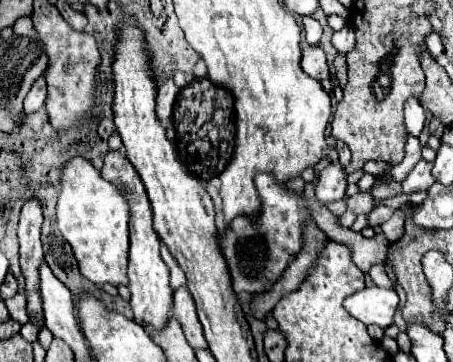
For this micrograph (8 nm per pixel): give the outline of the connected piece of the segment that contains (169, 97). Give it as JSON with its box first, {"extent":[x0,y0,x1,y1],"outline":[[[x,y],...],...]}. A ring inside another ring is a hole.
{"extent":[155,77,179,121],"outline":[[[171,77],[165,79],[165,81],[159,85],[155,111],[157,111],[157,117],[159,117],[161,121],[171,119],[171,115],[173,115],[173,107],[175,107],[175,101],[177,101],[177,95],[179,95],[179,89],[177,89],[177,85],[173,83]]]}

